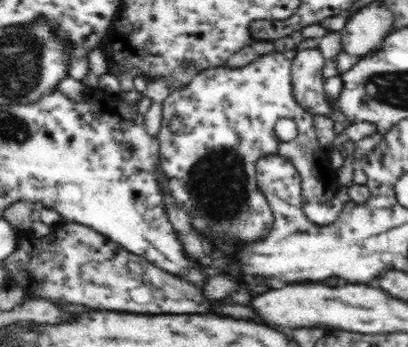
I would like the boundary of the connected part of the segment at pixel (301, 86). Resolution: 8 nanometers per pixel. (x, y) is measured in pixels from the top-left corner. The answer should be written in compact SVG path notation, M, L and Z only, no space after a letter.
M320 49L298 51L292 67L292 86L295 99L302 108L314 115L331 115L337 124L343 122L339 111L333 111L324 92L322 69L325 60Z

